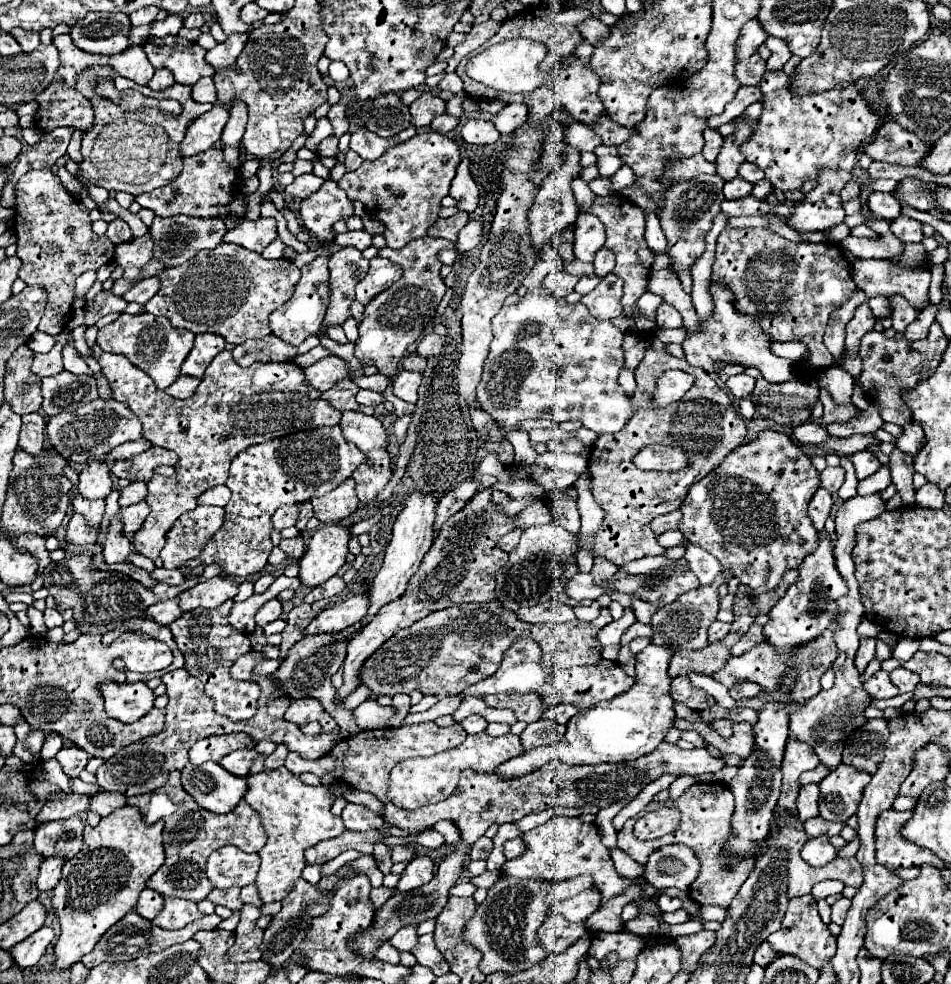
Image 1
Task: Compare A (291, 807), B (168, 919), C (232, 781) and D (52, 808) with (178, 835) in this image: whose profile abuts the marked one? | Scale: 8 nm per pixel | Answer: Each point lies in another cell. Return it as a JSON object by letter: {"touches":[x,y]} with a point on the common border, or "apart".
{"A":{"touches":[264,831]},"B":{"touches":[182,898]},"C":{"touches":[196,802]},"D":"apart"}

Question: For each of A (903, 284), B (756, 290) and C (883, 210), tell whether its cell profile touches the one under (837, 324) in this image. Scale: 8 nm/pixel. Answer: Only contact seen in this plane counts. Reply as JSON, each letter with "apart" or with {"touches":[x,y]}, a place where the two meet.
{"A":{"touches":[863,292]},"B":{"touches":[827,323]},"C":"apart"}

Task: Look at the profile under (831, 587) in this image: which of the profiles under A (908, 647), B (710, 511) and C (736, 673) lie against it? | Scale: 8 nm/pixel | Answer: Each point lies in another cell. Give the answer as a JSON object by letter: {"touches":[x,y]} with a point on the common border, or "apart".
{"A":"apart","B":{"touches":[811,551]},"C":{"touches":[795,645]}}

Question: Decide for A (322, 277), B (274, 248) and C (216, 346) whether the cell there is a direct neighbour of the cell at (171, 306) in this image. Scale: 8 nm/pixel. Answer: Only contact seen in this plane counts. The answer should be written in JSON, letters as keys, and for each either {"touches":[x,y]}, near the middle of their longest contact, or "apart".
{"A":{"touches":[284,302]},"B":{"touches":[270,259]},"C":{"touches":[214,333]}}

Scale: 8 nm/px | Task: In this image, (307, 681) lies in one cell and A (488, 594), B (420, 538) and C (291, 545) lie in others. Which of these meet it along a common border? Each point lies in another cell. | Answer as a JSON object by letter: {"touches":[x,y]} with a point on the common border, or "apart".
{"A":{"touches":[345,653]},"B":{"touches":[339,639]},"C":"apart"}

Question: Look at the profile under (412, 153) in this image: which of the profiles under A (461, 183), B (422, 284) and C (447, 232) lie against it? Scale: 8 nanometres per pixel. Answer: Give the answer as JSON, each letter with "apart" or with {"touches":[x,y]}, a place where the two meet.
{"A":{"touches":[454,176]},"B":{"touches":[405,244]},"C":{"touches":[431,225]}}

